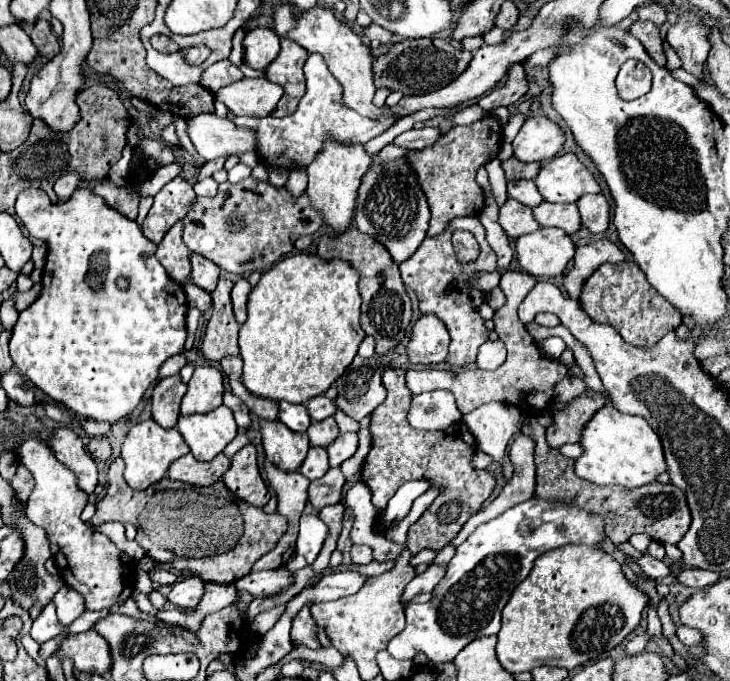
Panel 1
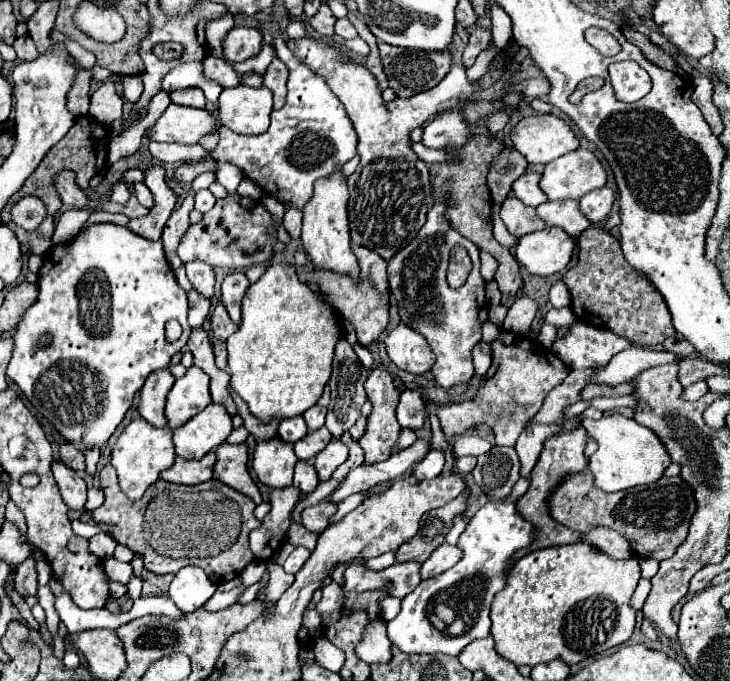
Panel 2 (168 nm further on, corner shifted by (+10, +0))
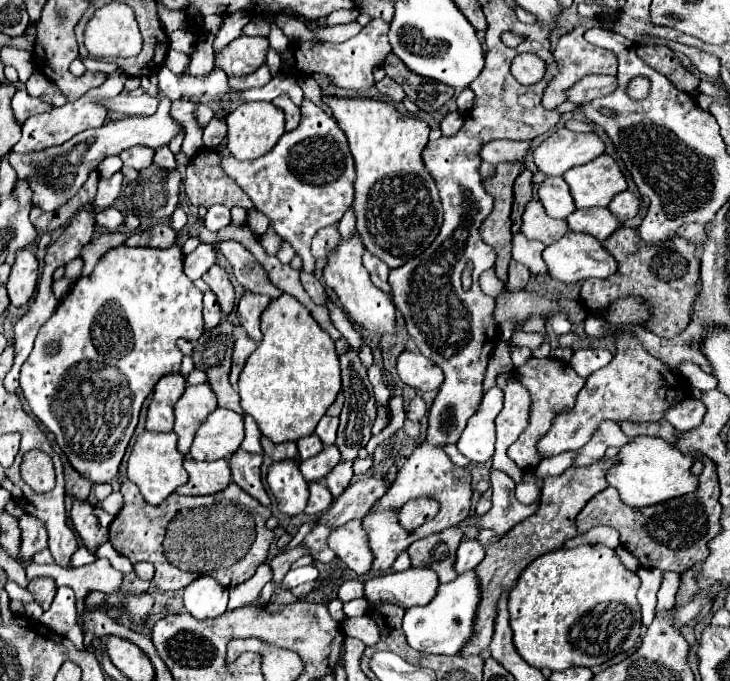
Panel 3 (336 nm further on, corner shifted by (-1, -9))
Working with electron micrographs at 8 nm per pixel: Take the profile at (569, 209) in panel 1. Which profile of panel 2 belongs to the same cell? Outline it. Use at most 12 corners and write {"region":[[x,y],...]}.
{"region":[[547,201],[537,215],[579,237],[591,221],[579,201]]}

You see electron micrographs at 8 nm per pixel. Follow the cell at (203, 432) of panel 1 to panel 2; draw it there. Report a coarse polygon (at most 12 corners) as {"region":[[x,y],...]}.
{"region":[[211,403],[173,429],[175,451],[201,459],[233,431],[223,405]]}

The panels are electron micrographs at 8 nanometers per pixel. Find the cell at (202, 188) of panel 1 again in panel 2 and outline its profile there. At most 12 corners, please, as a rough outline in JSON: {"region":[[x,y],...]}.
{"region":[[209,189],[195,195],[195,209],[207,213],[217,199]]}

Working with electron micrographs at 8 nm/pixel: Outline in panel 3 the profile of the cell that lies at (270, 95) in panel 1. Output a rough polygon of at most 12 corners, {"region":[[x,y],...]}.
{"region":[[244,102],[226,116],[228,150],[260,158],[284,134],[272,102]]}

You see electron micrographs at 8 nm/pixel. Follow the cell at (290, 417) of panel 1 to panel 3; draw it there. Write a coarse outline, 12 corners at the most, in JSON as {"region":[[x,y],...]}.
{"region":[[316,434],[296,442],[300,460],[318,454],[324,448]]}

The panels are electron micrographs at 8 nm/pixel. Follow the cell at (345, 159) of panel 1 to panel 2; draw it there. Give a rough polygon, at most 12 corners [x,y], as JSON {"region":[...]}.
{"region":[[341,169],[315,183],[301,241],[315,269],[359,283]]}

